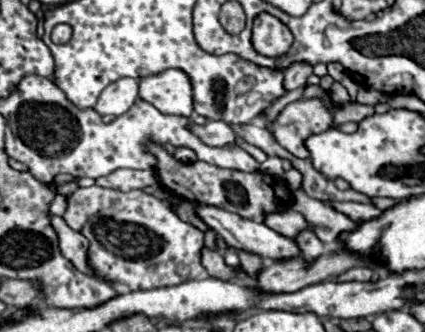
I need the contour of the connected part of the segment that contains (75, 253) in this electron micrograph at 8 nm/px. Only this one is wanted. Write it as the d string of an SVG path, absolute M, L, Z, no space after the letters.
M52 216L52 226L58 232L60 238L60 250L62 254L84 274L94 276L94 272L90 272L90 264L86 264L86 252L90 242L86 240L86 236L82 236L82 232L72 230L66 220L62 220L62 216Z

